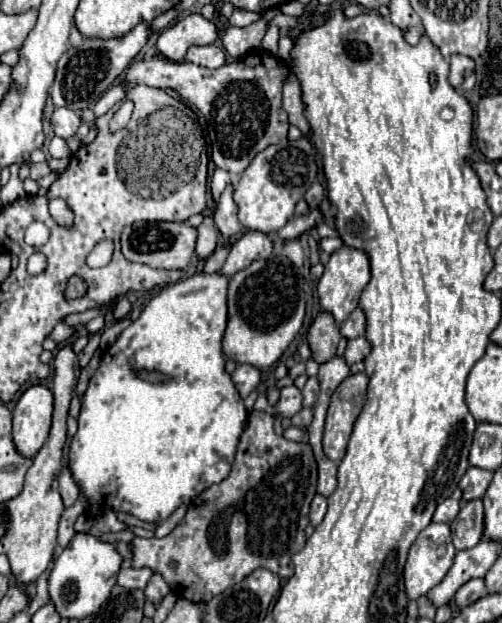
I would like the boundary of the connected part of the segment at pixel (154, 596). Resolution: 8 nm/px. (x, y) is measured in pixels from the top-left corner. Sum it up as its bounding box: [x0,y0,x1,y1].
[145,573,171,605]

